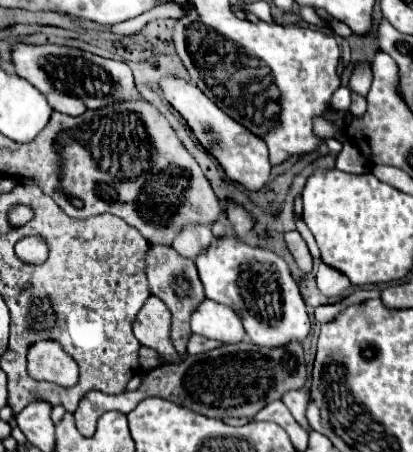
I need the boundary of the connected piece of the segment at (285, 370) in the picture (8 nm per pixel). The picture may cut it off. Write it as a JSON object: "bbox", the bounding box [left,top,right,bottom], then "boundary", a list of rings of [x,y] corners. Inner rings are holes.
{"bbox":[76,342,306,436],"boundary":[[[238,342],[196,356],[186,356],[180,364],[168,366],[164,364],[164,368],[154,368],[148,374],[144,374],[142,384],[134,392],[108,396],[92,390],[92,394],[88,394],[76,410],[76,426],[84,436],[92,436],[96,430],[96,420],[104,412],[116,410],[128,414],[136,404],[140,404],[148,396],[170,400],[208,418],[222,418],[222,416],[252,418],[268,402],[278,400],[280,394],[288,390],[302,388],[304,382],[306,382],[306,364],[300,342],[290,342],[280,348],[264,348],[250,342]]]}

